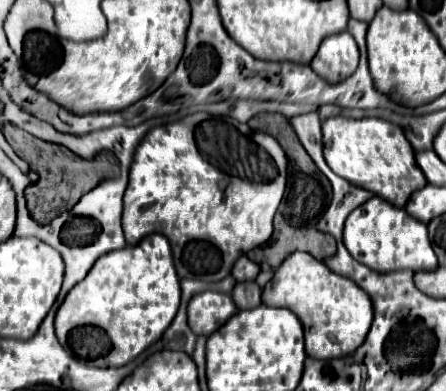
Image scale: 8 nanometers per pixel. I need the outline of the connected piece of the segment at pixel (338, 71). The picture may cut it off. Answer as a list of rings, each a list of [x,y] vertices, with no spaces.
[[[347,31],[327,37],[321,43],[315,59],[311,61],[311,69],[331,85],[351,77],[357,65],[359,49],[355,45],[355,39]]]

